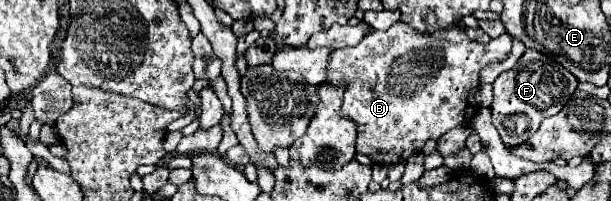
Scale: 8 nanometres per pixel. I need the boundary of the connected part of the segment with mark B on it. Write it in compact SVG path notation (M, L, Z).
M397 21L387 31L371 31L355 47L333 51L327 69L327 81L347 83L341 111L345 117L357 123L357 153L373 159L373 163L407 161L419 153L427 139L439 139L457 125L469 125L477 113L473 93L479 87L479 71L491 61L501 61L511 51L511 35L503 33L491 39L487 45L471 41L463 29L451 27L447 31L435 31L433 35L419 33L403 21Z

